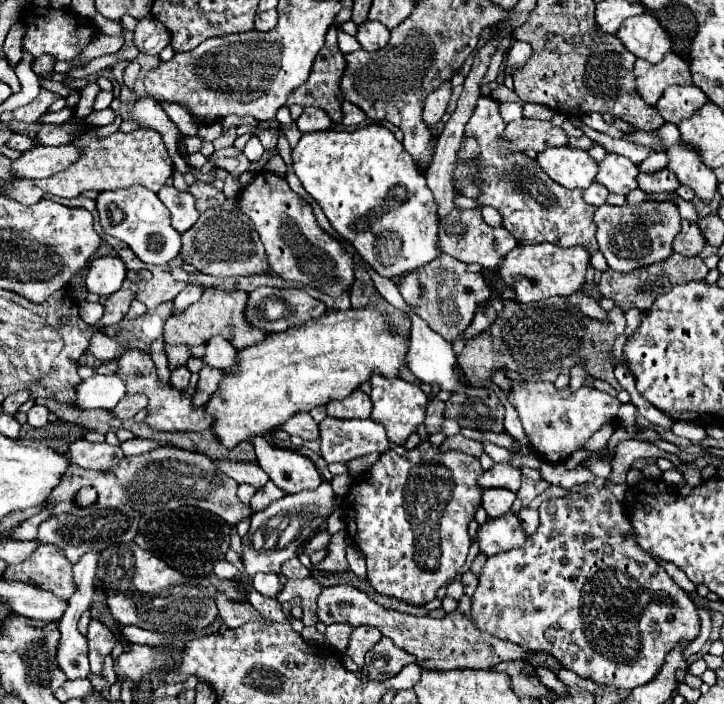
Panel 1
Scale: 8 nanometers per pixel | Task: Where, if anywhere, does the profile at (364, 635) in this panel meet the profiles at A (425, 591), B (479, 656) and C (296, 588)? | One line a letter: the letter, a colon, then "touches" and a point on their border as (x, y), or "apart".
A: apart
B: touches (370, 626)
C: apart

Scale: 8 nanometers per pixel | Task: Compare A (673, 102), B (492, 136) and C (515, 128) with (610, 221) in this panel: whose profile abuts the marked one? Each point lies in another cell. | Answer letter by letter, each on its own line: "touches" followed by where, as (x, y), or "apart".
A: apart
B: touches (596, 229)
C: apart

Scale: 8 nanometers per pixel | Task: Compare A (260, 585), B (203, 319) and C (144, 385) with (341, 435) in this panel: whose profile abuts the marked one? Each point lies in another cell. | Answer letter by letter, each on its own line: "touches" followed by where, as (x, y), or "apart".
A: apart
B: apart
C: apart

